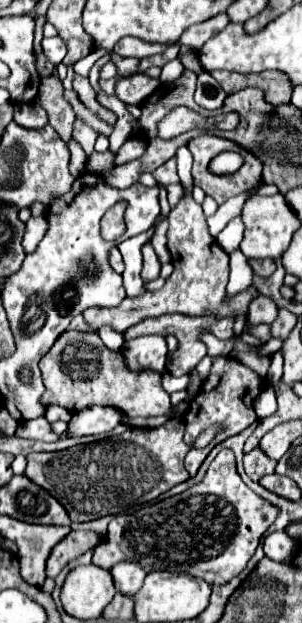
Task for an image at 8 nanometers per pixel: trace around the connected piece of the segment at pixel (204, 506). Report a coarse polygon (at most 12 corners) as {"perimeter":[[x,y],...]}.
{"perimeter":[[220,450],[186,492],[118,514],[92,564],[226,584],[278,508]]}

